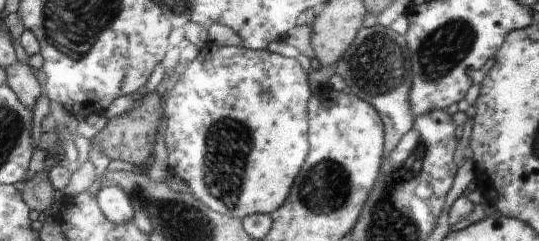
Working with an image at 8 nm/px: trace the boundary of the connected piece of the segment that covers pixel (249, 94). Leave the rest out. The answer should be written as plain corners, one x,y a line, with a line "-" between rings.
208,42
200,50
200,54
186,66
182,78
178,84
170,90
170,96
166,99
165,112
165,145
168,153
168,172
170,175
179,176
189,187
192,194
199,198
207,207
213,211
230,215
232,218
243,219
256,213
274,213
279,209
288,194
302,164
309,153
308,129
309,114
308,101
316,94
312,94
312,78
308,78
308,70
304,69
304,62
297,61
297,58
285,57
284,54
273,53
269,50
252,50
246,47
222,46

